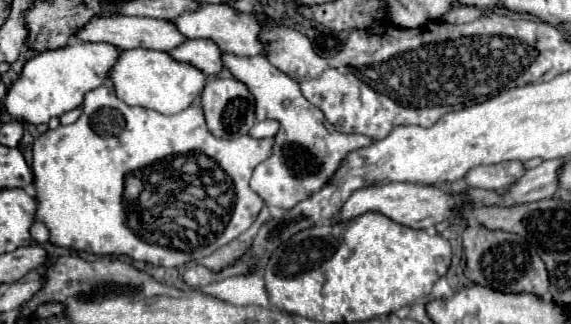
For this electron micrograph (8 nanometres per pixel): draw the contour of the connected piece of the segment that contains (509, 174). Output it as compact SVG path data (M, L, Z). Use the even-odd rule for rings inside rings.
M499 162L497 166L475 166L465 176L467 186L477 186L483 190L505 190L513 178L525 174L523 162Z

